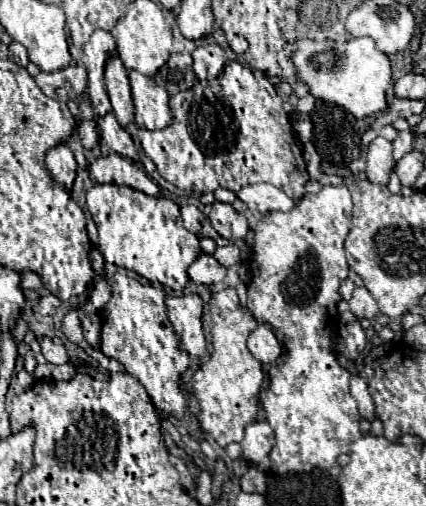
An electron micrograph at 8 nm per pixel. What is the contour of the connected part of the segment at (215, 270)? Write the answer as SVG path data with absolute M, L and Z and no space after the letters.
M201 252L201 254L197 256L197 260L195 260L195 262L189 266L189 270L187 270L189 278L191 278L195 284L207 284L207 286L223 282L225 272L227 272L227 270L225 270L213 256L209 256L209 254L205 254L205 252Z

